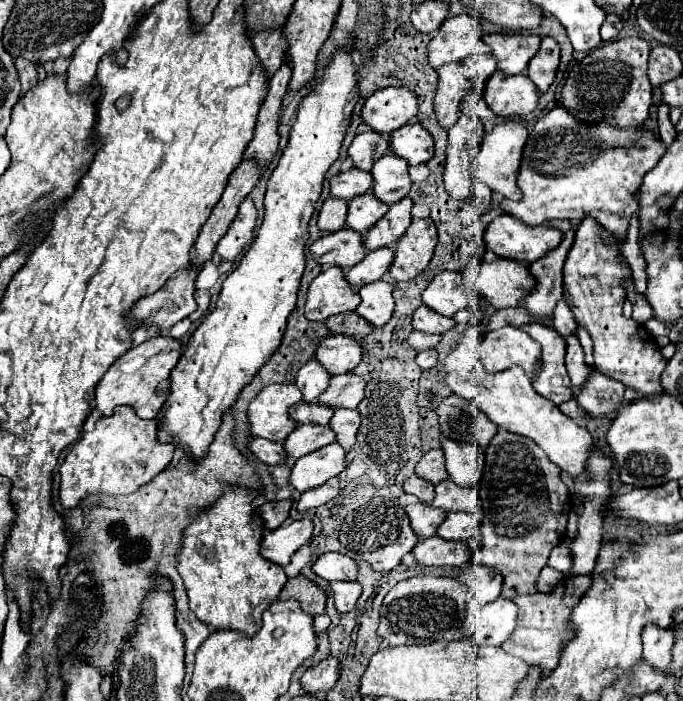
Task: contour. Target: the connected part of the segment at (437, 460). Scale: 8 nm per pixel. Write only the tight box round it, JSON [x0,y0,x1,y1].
[416,449,448,483]

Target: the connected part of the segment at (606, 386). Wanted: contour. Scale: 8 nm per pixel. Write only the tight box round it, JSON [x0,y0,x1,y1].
[574,371,624,417]

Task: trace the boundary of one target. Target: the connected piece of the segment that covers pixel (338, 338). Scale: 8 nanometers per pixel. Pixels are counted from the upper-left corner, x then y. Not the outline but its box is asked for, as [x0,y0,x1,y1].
[316,335,364,375]

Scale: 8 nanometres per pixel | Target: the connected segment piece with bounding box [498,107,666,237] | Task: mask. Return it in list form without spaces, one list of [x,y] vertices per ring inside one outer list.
[[[554,107],[532,127],[524,149],[518,175],[524,199],[510,201],[498,197],[498,203],[508,215],[528,225],[542,225],[552,219],[580,221],[594,217],[614,235],[626,237],[630,215],[638,209],[636,193],[642,187],[642,179],[664,153],[666,145],[644,125],[632,133],[610,119],[590,125],[578,121],[566,107]]]

